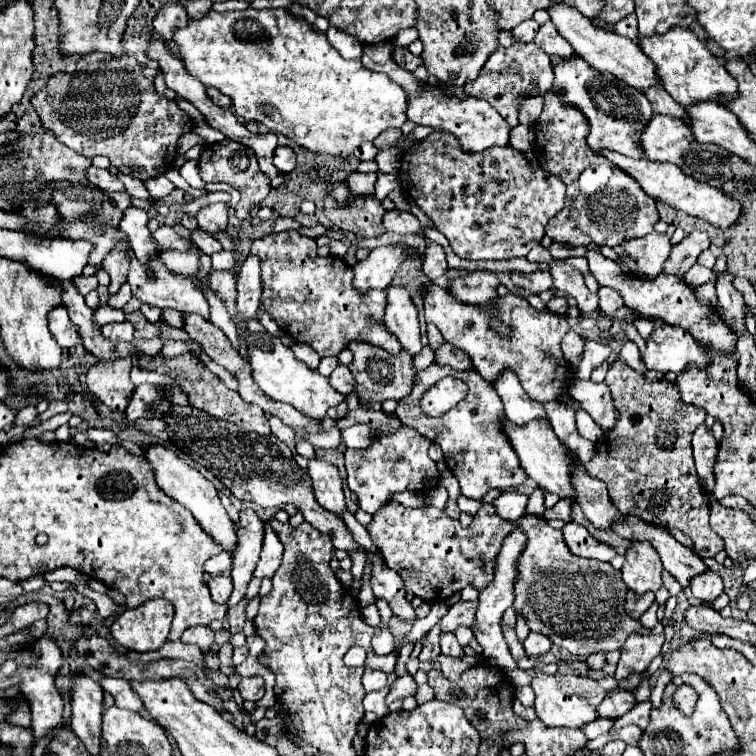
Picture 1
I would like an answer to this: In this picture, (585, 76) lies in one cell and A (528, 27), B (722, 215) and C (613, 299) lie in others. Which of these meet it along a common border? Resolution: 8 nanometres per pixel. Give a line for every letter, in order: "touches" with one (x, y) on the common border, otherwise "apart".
A: apart
B: touches (622, 154)
C: apart

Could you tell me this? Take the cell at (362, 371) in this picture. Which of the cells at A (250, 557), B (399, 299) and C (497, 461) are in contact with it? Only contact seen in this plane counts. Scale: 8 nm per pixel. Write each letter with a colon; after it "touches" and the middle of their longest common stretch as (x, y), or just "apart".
A: apart
B: touches (408, 352)
C: touches (411, 388)

